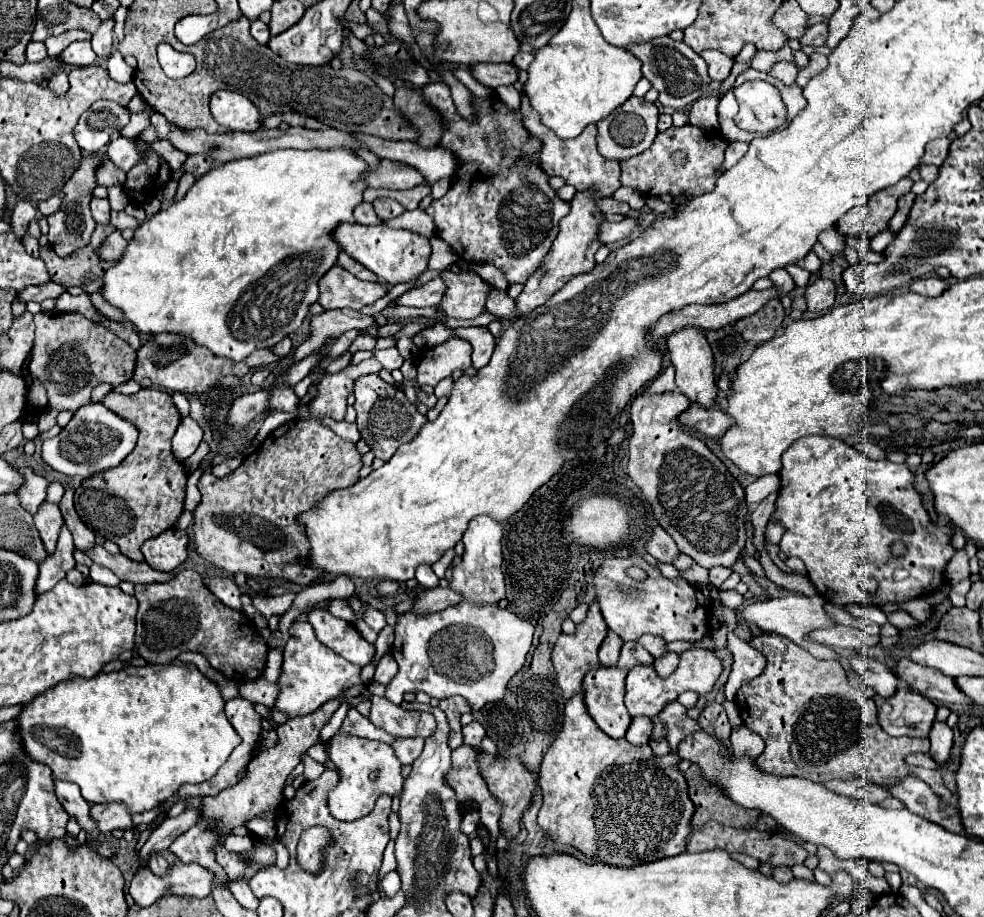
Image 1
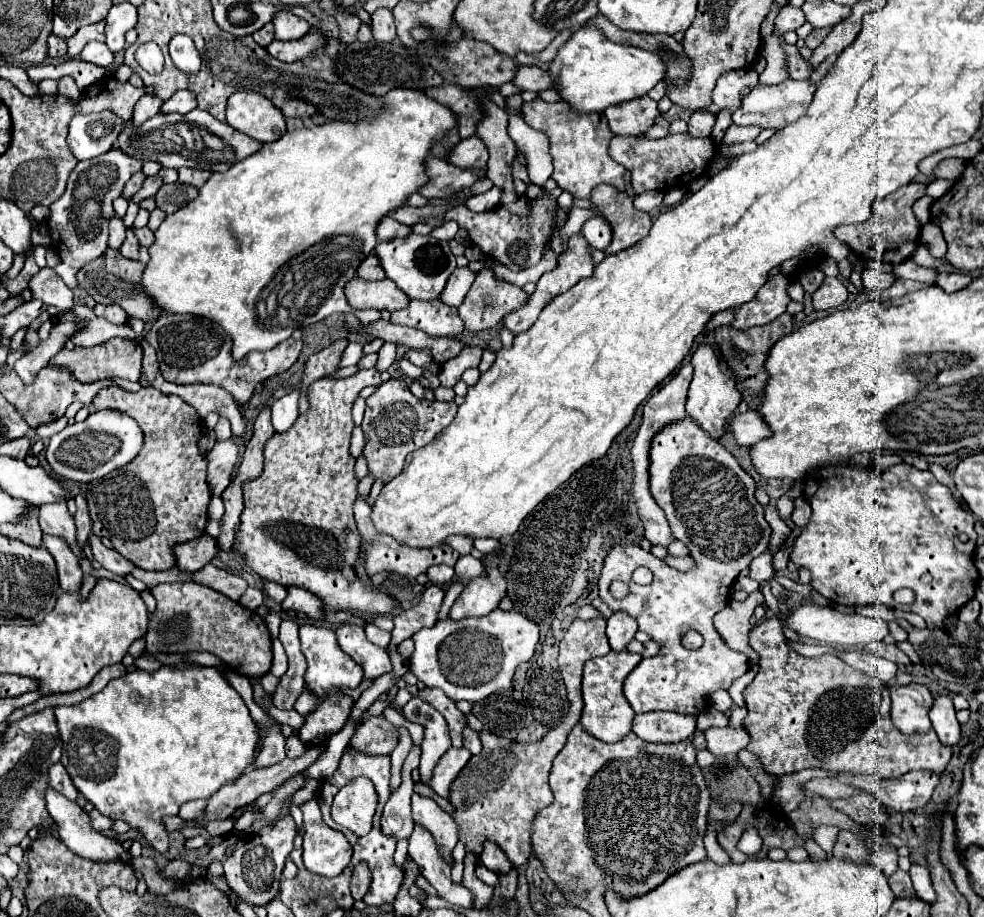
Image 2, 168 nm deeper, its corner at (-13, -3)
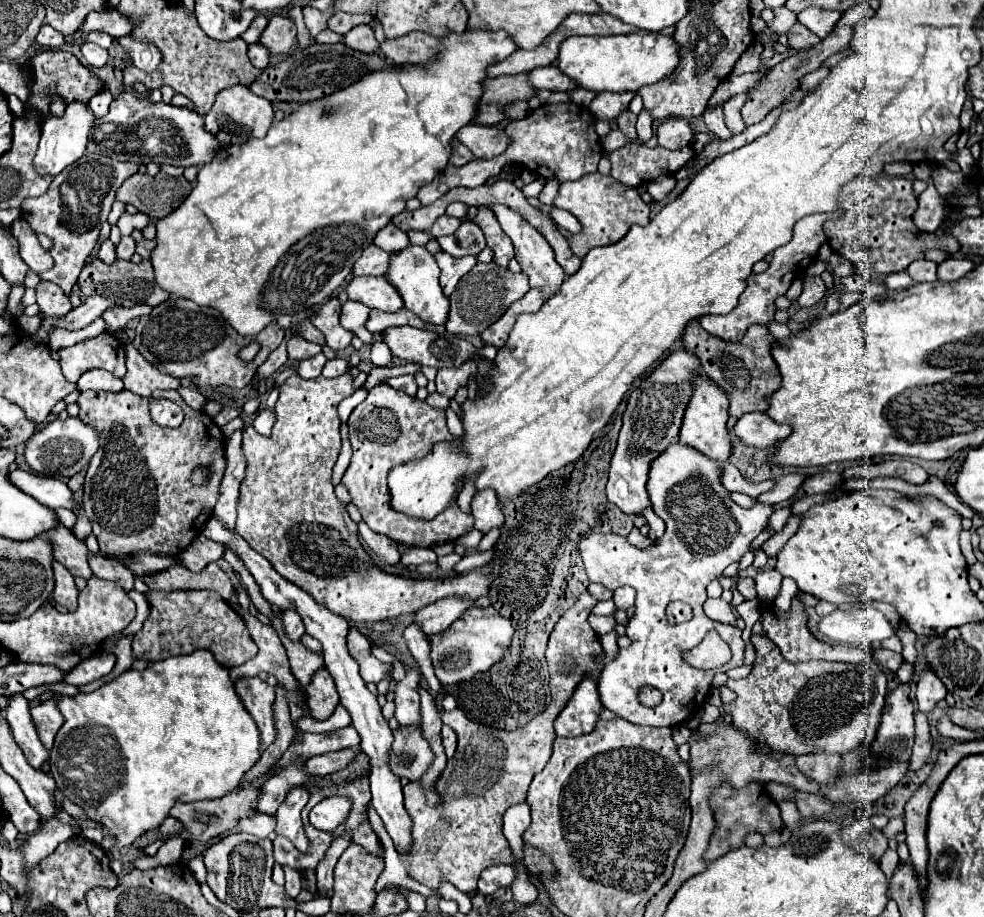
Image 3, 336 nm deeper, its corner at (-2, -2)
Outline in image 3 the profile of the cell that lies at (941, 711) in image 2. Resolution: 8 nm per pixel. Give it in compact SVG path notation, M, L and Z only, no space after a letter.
M927 670L921 674L921 680L917 684L917 706L919 712L923 714L931 714L937 706L939 700L943 700L947 694L943 682L939 682L939 678L933 674L933 670Z

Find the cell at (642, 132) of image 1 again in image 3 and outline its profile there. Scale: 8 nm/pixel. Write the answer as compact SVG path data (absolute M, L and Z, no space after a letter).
M603 92L603 94L597 94L597 98L589 104L589 110L593 112L593 116L597 120L605 120L605 122L617 124L619 114L629 108L633 96L635 96L633 92L623 92L623 94Z

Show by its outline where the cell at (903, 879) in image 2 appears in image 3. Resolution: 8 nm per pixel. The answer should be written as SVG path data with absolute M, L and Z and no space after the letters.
M889 848L889 850L883 854L883 858L881 858L879 864L881 864L881 870L883 870L883 874L887 876L887 880L891 880L895 868L899 866L899 856L897 856L895 848Z

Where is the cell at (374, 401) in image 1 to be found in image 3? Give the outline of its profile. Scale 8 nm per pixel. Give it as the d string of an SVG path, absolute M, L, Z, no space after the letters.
M379 384L369 390L365 402L361 402L349 416L349 440L353 446L351 464L343 476L353 504L359 508L367 526L379 534L389 536L395 542L411 546L433 546L437 542L453 542L473 528L473 516L463 514L453 502L443 514L435 516L431 522L417 518L407 518L387 506L387 472L391 466L421 458L435 442L451 440L453 436L445 424L445 410L433 408L423 400L411 398L401 390L391 388L389 384Z

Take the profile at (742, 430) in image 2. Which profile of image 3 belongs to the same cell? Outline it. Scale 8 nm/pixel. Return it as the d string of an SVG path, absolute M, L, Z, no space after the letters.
M749 412L737 420L735 434L741 438L741 442L745 446L771 448L783 436L789 436L791 428L769 420L763 412Z

